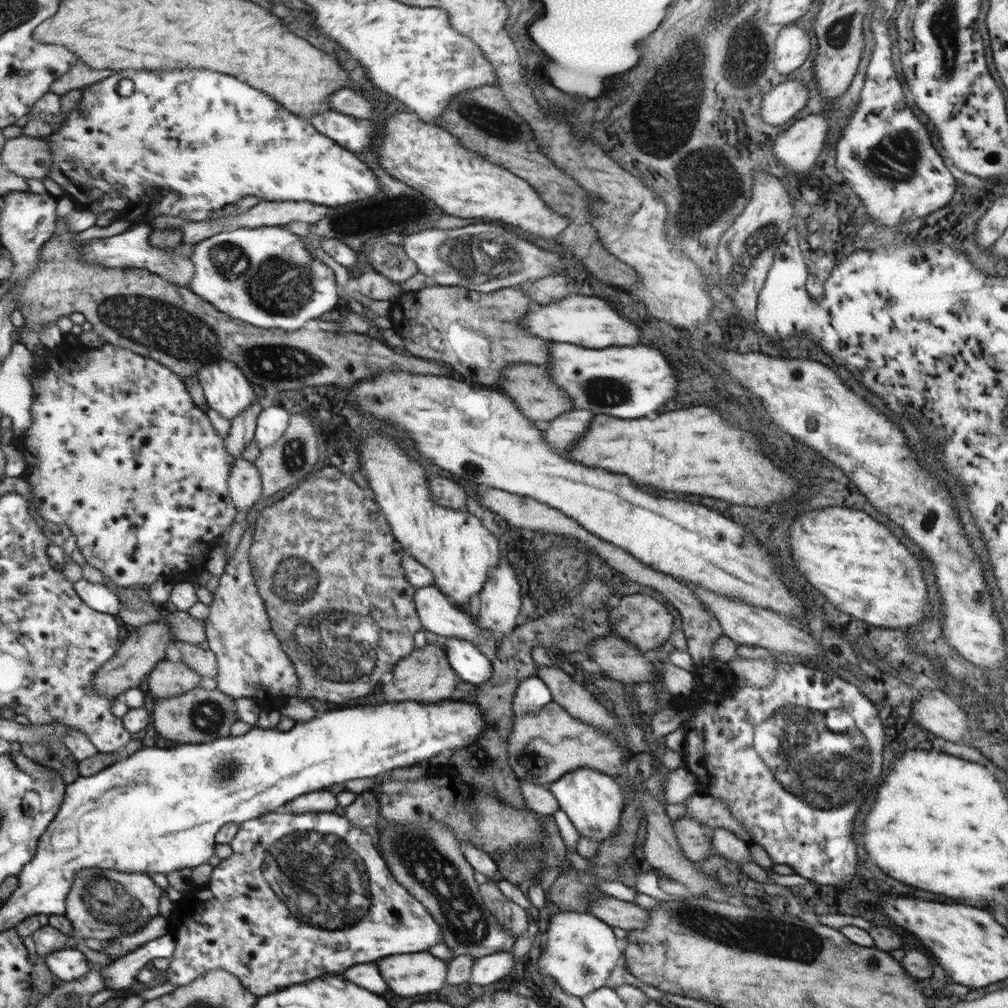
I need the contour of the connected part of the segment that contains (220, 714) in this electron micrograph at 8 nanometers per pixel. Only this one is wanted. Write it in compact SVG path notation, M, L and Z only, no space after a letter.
M198 687L183 695L159 699L153 711L156 730L166 742L179 744L206 744L222 738L229 738L238 716L236 698L222 692L219 688L208 690Z

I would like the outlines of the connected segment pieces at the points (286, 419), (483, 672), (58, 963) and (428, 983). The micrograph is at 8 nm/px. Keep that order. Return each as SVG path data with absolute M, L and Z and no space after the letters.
M275 405L264 410L259 419L259 427L255 441L261 450L272 448L285 432L290 428L293 414L282 407Z
M446 637L444 652L457 676L473 685L482 684L494 676L491 655L474 643L456 637Z
M77 949L54 952L47 956L46 964L62 982L72 981L73 983L86 976L92 966L88 956Z
M428 952L396 954L394 958L382 958L378 972L394 994L418 996L444 986L446 964Z

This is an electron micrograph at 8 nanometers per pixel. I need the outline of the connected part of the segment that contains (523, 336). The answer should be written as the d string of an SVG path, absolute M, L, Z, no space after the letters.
M428 285L415 291L405 291L392 301L389 318L393 328L404 341L407 354L424 359L442 361L459 372L467 382L480 382L487 388L497 387L502 377L502 369L512 363L530 363L544 365L550 361L548 347L552 341L526 334L522 328L522 317L528 309L535 308L537 303L517 287L501 288L490 293L460 288L460 286Z

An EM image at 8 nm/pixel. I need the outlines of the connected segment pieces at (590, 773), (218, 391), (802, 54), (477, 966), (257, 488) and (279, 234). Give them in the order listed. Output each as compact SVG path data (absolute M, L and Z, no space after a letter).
M582 767L566 773L547 787L555 796L560 810L566 812L580 836L603 842L620 828L622 811L627 806L626 798L622 796L622 788L612 776L592 767Z
M220 360L204 366L199 378L211 408L232 422L258 402L253 382L232 360Z
M791 25L779 32L774 47L774 70L778 74L788 75L799 69L811 51L810 34Z
M498 952L492 955L477 957L470 970L470 982L490 984L504 979L513 970L514 959L510 952Z
M237 460L229 484L234 505L240 512L252 510L264 497L264 480L256 462Z
M261 226L260 228L240 228L236 230L233 228L230 231L222 232L214 235L204 242L199 242L196 245L196 251L192 255L195 266L195 278L192 283L192 290L206 298L206 300L212 302L214 306L218 306L222 312L230 314L232 318L238 318L238 320L244 320L247 323L254 324L254 326L262 326L262 328L282 328L282 330L288 330L288 332L299 331L300 328L306 326L306 322L310 322L312 318L318 318L326 312L334 312L338 308L338 302L340 302L340 294L338 294L338 280L336 280L336 272L327 266L321 260L318 260L312 256L310 250L306 248L303 236L294 234L291 232L288 226Z

